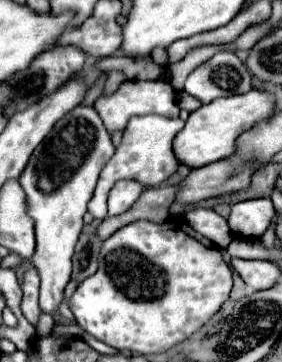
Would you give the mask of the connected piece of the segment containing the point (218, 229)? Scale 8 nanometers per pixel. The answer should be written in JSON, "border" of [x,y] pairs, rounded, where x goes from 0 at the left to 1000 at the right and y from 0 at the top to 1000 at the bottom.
{"border":[[[688,572],[674,583],[652,588],[667,622],[702,638],[709,649],[723,649],[730,660],[745,660],[752,671],[766,671],[773,682],[809,682],[823,666],[823,638],[809,627],[809,610],[794,599],[780,599],[766,583],[752,577],[716,577],[716,572]]]}

